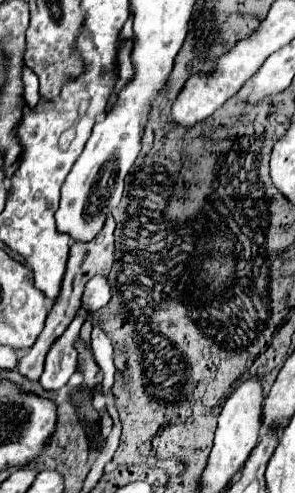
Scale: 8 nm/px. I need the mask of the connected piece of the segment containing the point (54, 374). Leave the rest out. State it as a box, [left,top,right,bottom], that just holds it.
[39,315,85,391]

